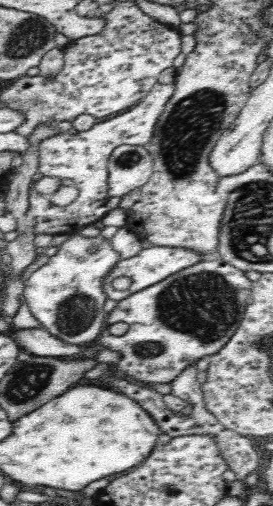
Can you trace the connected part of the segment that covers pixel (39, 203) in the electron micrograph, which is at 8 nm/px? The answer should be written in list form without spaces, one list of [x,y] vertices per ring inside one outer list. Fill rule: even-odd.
[[[154,84],[148,96],[145,96],[133,107],[112,116],[98,120],[86,132],[76,134],[60,133],[47,140],[42,140],[39,145],[38,168],[30,180],[29,208],[27,215],[35,219],[34,234],[68,234],[79,232],[83,226],[88,225],[88,218],[94,216],[94,210],[108,202],[109,169],[108,162],[114,148],[124,144],[132,146],[145,146],[154,136],[155,124],[164,110],[168,99],[173,95],[173,84]],[[42,178],[60,178],[76,186],[80,196],[74,202],[63,204],[56,199],[51,199],[45,194],[34,190],[36,182]]]

